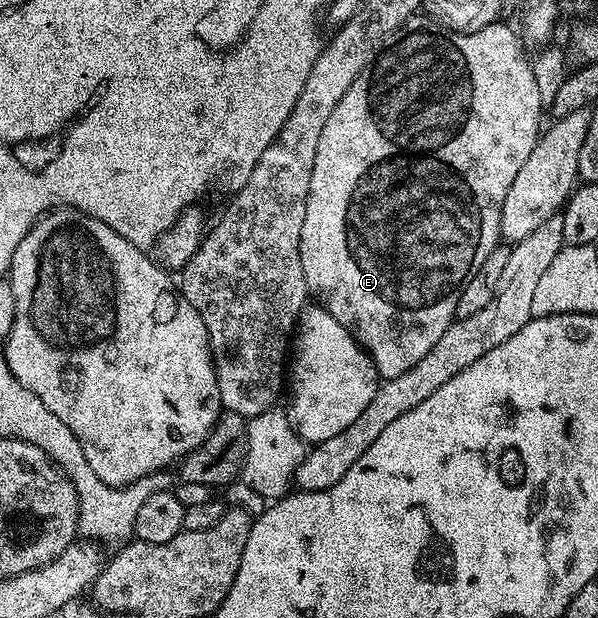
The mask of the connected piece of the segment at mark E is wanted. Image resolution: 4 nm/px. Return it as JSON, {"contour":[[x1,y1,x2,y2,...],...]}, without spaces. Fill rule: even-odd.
{"contour":[[431,17,420,18,407,19,397,29,372,65,360,74,350,89,346,89,346,97,334,105,334,113,330,113,322,128,322,137,318,137,318,153,314,153,314,173,310,173,310,193,306,197,306,217,302,221,300,238,302,273,306,277,309,296,352,333,371,357,381,380,398,377,406,373,406,369,418,365,418,361,438,345,438,337,442,337,456,319,462,289,470,285,478,269,482,269,482,261,486,261,501,242,502,201,506,201,506,192,514,177,518,177,522,161,530,157,542,134,540,114,544,107,538,97,532,64,528,57,524,57,526,49,517,32,515,35,504,21,491,23,474,33,462,33,448,30]]}

